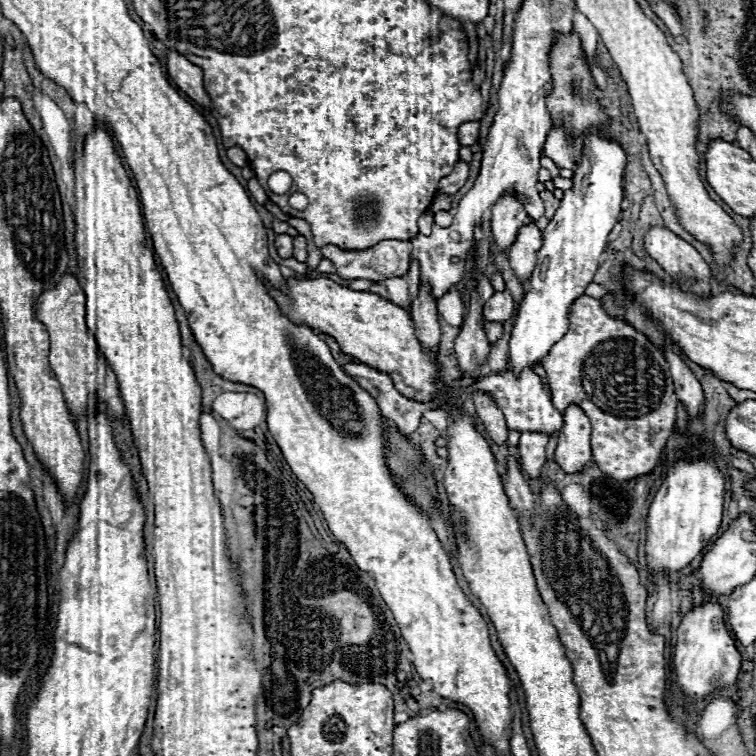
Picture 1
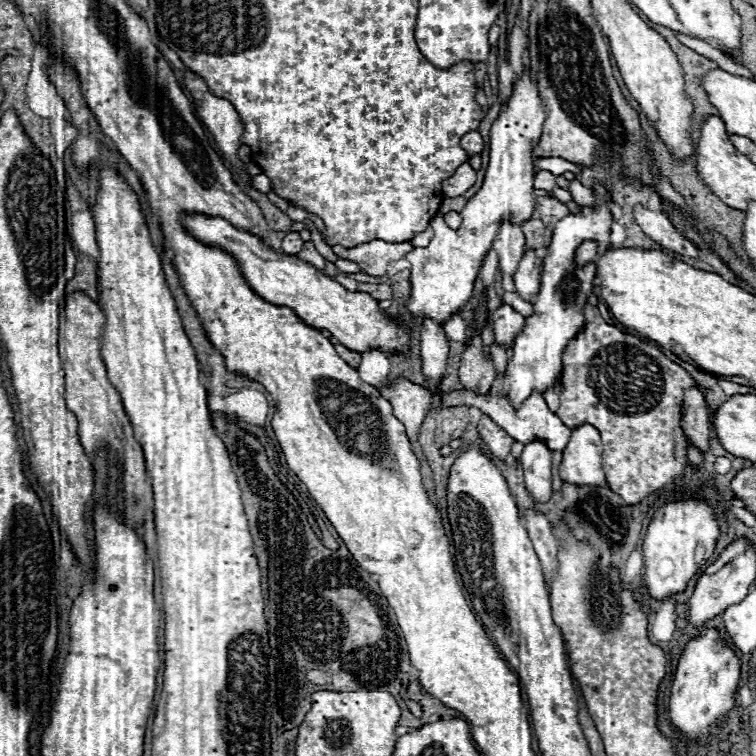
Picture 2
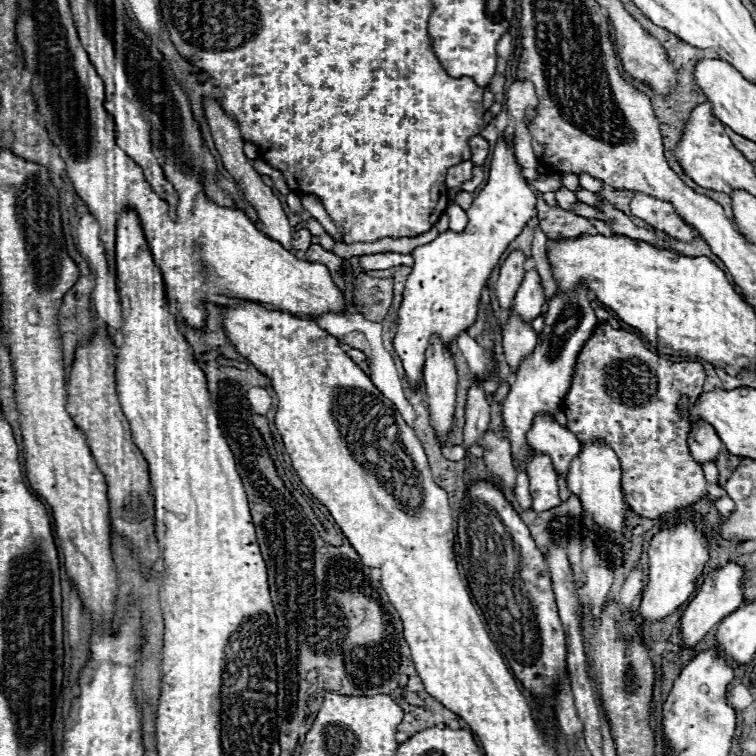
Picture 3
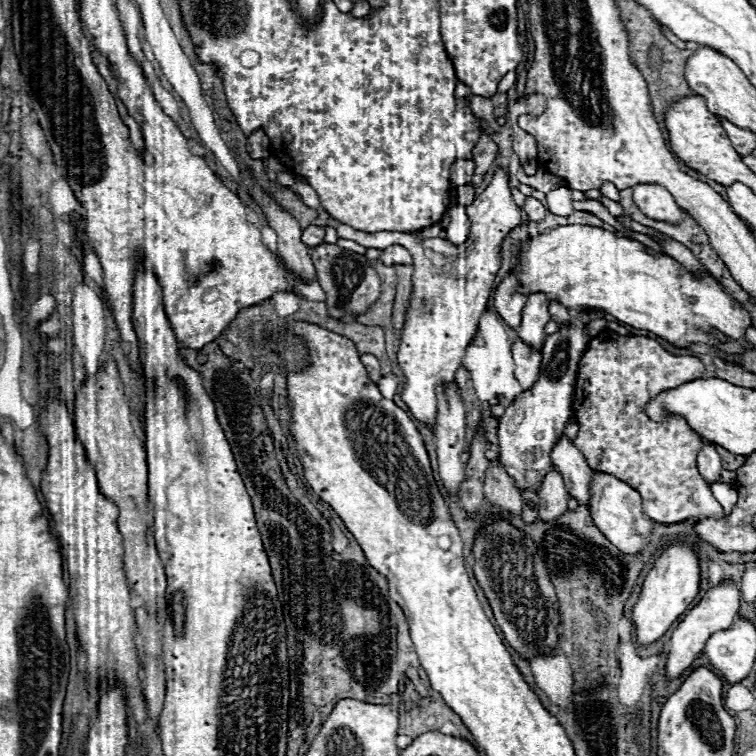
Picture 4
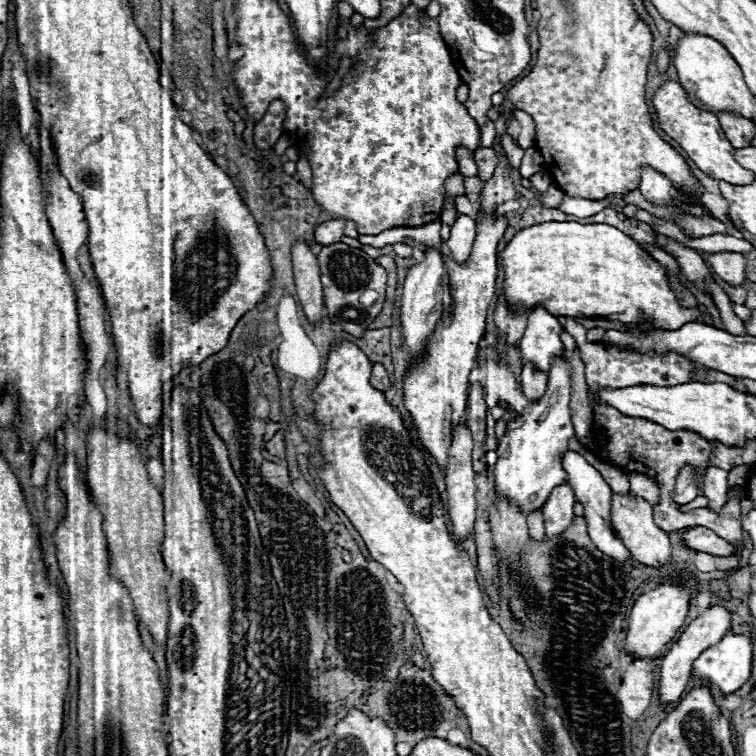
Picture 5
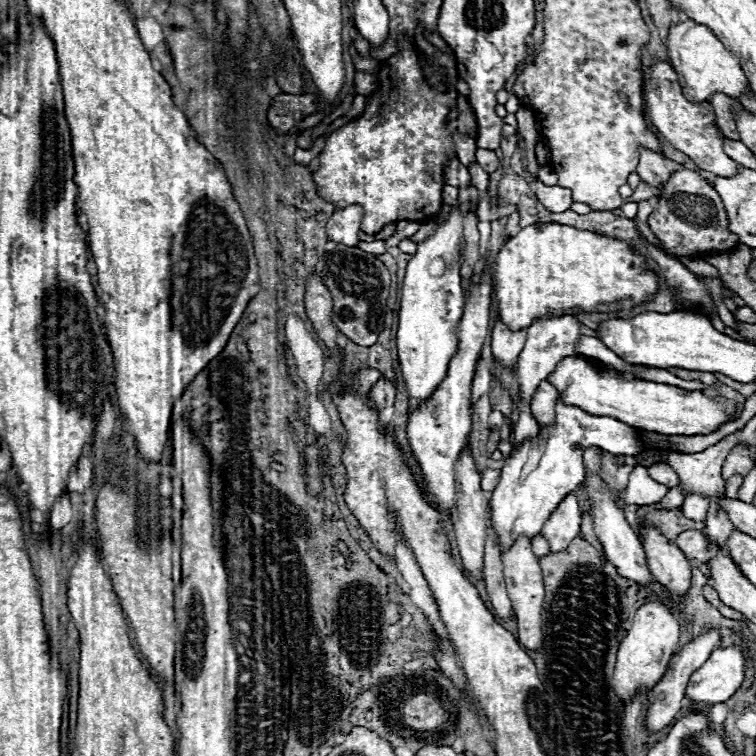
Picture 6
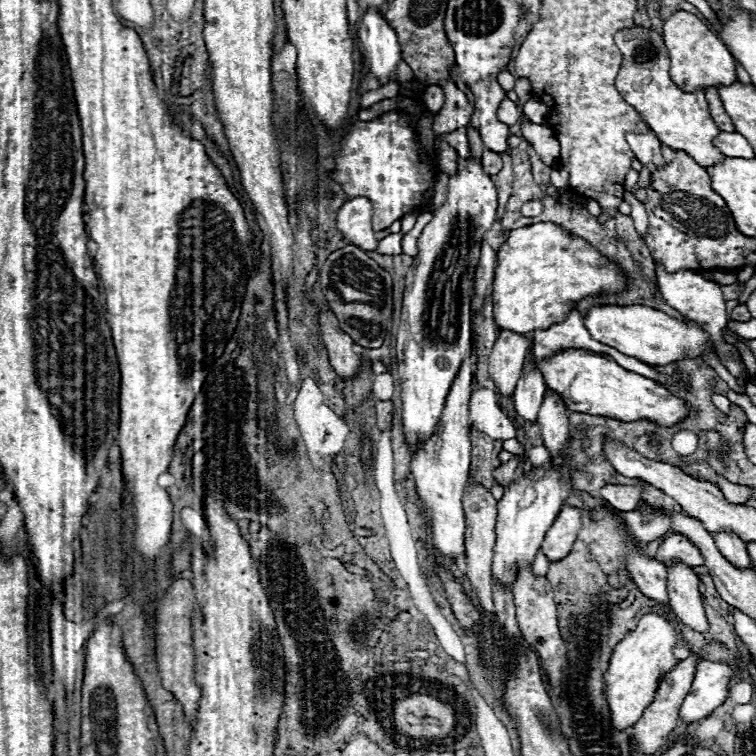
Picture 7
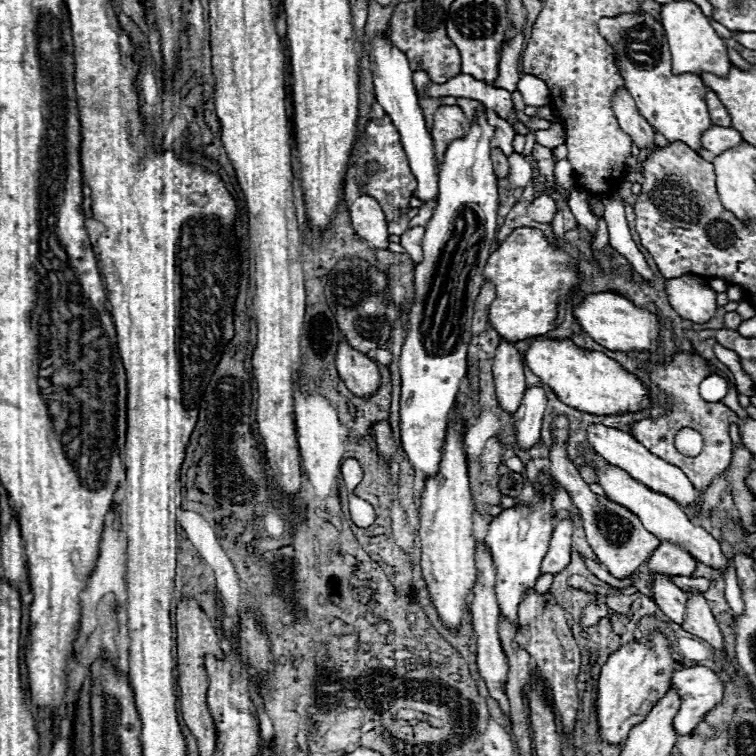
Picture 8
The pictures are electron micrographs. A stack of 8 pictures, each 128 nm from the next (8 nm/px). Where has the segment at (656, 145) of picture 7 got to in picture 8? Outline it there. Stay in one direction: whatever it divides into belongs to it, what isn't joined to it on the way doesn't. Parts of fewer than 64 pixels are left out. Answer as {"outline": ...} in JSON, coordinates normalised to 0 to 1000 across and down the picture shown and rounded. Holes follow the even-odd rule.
{"outline":[[[828,116],[815,119],[815,124],[810,130],[810,143],[812,143],[812,151],[815,151],[817,161],[820,161],[820,169],[833,177],[836,188],[844,196],[857,196],[857,198],[868,196],[868,190],[865,190],[865,169],[841,146],[839,130],[831,124]]]}

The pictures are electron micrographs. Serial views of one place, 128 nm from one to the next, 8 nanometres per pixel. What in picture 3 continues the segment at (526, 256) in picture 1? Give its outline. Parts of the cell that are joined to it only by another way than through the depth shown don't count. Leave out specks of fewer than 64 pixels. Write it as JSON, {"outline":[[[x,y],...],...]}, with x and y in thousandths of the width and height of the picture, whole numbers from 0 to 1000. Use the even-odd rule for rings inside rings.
{"outline":[[[698,357],[693,373],[688,376],[680,394],[680,413],[690,421],[693,429],[701,429],[706,421],[717,418],[717,407],[722,402],[720,381],[709,357]]]}

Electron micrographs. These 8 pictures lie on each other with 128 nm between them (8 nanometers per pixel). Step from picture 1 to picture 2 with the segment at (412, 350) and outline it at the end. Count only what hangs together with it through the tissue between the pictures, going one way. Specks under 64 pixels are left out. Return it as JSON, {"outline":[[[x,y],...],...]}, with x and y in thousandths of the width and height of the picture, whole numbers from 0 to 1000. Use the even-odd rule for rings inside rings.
{"outline":[[[241,283],[241,299],[262,320],[291,328],[299,336],[304,336],[315,347],[325,376],[344,394],[349,394],[362,405],[386,407],[389,415],[397,423],[402,423],[407,431],[421,437],[434,437],[458,460],[471,466],[484,466],[489,460],[503,460],[508,466],[540,463],[540,437],[532,429],[511,421],[508,410],[500,407],[500,397],[495,397],[489,389],[460,386],[450,373],[421,360],[418,352],[386,336],[362,333],[362,328],[352,325],[341,312],[307,299],[302,291],[291,286]]]}

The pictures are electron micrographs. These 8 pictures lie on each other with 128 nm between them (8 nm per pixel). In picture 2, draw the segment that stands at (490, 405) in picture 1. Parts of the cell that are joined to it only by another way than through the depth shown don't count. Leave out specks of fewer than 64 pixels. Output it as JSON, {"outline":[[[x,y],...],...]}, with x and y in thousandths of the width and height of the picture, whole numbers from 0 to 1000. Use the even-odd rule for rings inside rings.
{"outline":[[[638,548],[638,553],[635,553],[632,571],[635,571],[635,579],[638,579],[643,595],[651,603],[656,603],[656,606],[661,606],[667,611],[672,606],[672,601],[675,601],[675,593],[677,593],[680,582],[643,548]]]}

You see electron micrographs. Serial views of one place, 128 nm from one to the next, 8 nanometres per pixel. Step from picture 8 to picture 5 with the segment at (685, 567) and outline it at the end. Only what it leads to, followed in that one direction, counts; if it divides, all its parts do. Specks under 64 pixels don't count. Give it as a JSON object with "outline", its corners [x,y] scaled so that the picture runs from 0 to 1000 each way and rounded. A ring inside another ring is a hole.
{"outline":[[[918,696],[910,704],[905,704],[902,714],[910,725],[915,725],[921,730],[934,730],[942,735],[968,735],[974,730],[974,725],[968,720],[963,720],[960,714],[947,709],[942,701],[929,698],[929,696]]]}

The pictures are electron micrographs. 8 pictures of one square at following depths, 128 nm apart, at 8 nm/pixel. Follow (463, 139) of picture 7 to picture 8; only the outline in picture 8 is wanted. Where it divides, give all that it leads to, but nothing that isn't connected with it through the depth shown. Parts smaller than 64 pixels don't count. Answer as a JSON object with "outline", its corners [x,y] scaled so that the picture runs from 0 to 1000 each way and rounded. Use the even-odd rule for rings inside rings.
{"outline":[[[582,140],[574,151],[574,190],[577,190],[577,209],[585,217],[587,201],[593,190],[603,183],[614,183],[622,172],[622,161],[608,140]]]}

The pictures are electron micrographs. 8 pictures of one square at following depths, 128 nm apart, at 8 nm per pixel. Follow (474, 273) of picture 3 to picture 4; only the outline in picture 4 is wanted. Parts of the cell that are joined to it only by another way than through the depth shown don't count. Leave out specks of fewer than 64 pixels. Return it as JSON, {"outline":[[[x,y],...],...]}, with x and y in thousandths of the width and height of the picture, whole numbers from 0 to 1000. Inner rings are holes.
{"outline":[[[664,225],[653,230],[653,238],[643,254],[630,259],[630,265],[619,272],[619,288],[624,296],[622,312],[611,325],[601,325],[590,315],[557,315],[556,306],[484,310],[458,296],[444,302],[450,315],[468,317],[484,328],[532,323],[548,341],[545,392],[532,437],[526,481],[537,500],[532,529],[548,553],[566,566],[577,563],[577,513],[593,513],[603,505],[603,492],[611,484],[614,463],[630,444],[632,423],[643,410],[656,362],[661,357],[661,323],[680,299],[698,291],[693,278],[680,270],[675,238]]]}

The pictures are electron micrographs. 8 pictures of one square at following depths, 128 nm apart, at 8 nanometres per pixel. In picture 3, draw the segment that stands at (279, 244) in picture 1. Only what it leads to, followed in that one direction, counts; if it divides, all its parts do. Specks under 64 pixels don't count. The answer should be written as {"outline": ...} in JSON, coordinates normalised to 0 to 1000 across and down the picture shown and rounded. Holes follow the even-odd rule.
{"outline":[[[397,302],[389,307],[389,312],[386,312],[386,328],[389,331],[407,331],[410,323],[413,323],[413,310],[405,302]]]}

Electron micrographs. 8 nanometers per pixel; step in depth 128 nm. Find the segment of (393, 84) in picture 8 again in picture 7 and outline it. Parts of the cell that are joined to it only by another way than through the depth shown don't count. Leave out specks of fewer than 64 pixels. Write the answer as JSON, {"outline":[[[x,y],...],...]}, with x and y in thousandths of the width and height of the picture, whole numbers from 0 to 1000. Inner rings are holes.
{"outline":[[[487,13],[476,26],[474,50],[481,69],[481,82],[503,114],[526,108],[524,90],[532,82],[532,66],[524,53],[524,42],[495,13]]]}

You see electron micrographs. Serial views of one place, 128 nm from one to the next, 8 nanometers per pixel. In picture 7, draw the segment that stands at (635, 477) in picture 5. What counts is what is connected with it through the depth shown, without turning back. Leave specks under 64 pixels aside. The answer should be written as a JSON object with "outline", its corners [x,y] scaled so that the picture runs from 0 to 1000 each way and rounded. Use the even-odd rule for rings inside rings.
{"outline":[[[799,643],[794,646],[794,656],[804,661],[815,675],[839,675],[844,661],[849,659],[849,646],[844,643]]]}

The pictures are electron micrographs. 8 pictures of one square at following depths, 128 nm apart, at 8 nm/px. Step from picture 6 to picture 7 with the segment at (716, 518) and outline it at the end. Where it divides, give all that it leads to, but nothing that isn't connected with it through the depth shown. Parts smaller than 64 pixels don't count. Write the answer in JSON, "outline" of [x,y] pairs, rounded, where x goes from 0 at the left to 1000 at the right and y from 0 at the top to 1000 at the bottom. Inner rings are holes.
{"outline":[[[947,704],[944,717],[950,728],[974,749],[974,751],[995,751],[995,741],[989,738],[987,717],[979,714],[971,704]]]}

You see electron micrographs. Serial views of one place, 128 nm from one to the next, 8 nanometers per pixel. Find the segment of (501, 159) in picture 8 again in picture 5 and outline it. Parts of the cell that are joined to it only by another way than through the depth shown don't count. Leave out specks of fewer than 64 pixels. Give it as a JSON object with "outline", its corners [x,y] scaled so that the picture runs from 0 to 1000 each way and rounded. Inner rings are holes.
{"outline":[[[630,196],[627,214],[632,217],[632,235],[646,238],[646,235],[651,235],[653,222],[659,217],[659,204],[653,196]]]}

